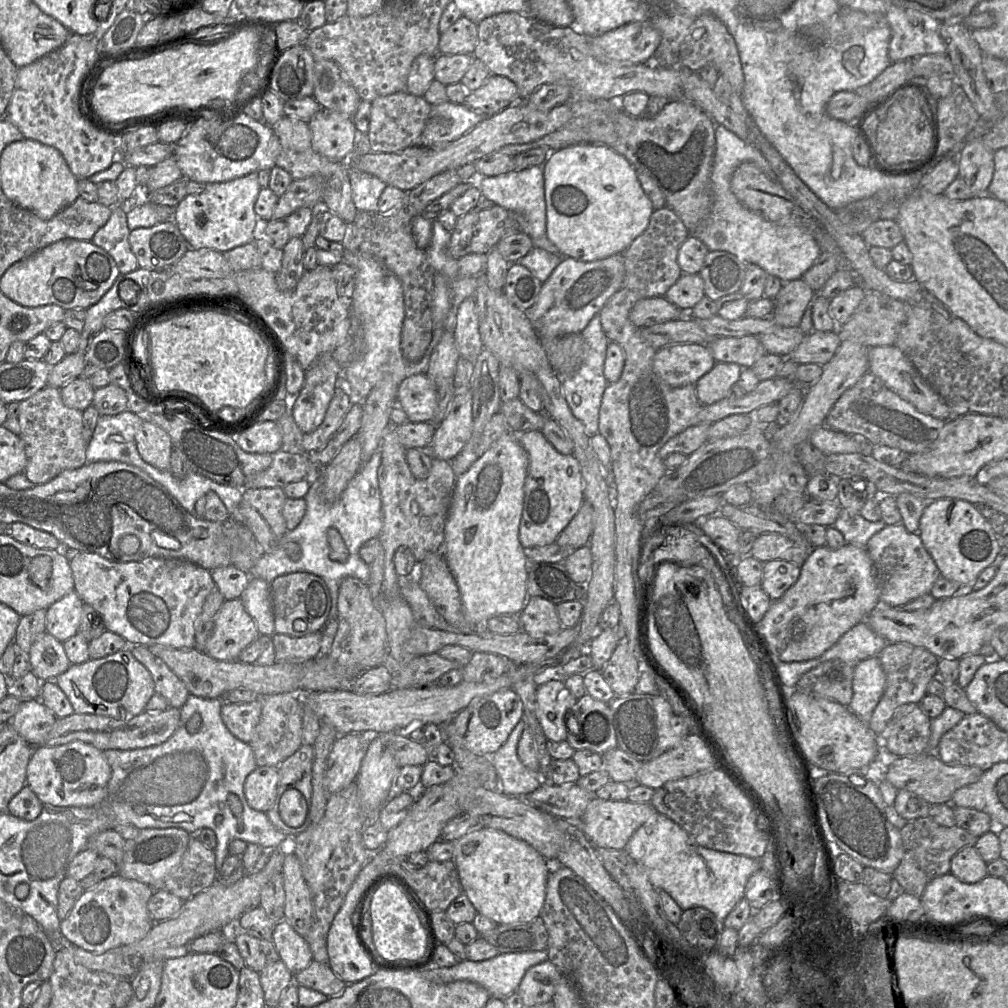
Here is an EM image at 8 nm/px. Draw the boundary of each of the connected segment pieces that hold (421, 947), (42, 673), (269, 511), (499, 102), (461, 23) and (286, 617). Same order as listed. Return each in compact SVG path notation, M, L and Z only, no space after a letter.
M391 883L380 886L373 895L370 912L373 945L379 956L388 960L415 960L425 953L424 927L409 899L398 886Z
M47 632L35 640L28 657L31 671L44 681L55 679L71 665L63 643Z
M281 487L244 488L242 494L242 501L261 514L277 538L288 531L282 514L286 498Z
M490 75L485 83L467 92L464 105L485 116L492 116L519 100L517 86L504 76Z
M461 16L440 34L438 53L444 55L471 54L477 44L477 25Z
M293 572L276 577L270 583L270 597L277 634L304 637L321 632L328 622L331 595L324 580L309 572Z

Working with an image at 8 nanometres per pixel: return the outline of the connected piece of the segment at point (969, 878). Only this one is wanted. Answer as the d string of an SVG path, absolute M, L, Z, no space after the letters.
M966 846L952 858L950 873L965 883L976 883L986 877L987 863L974 846Z

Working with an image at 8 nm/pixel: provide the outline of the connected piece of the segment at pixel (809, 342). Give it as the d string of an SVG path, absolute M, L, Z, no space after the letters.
M837 330L813 331L806 334L786 358L790 358L797 364L816 363L824 366L832 359L840 344L841 339Z

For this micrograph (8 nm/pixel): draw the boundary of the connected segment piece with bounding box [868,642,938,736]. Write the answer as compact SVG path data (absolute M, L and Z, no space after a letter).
M903 642L887 644L877 656L886 676L886 687L868 726L877 736L881 736L900 706L919 704L928 694L928 683L938 677L938 657L923 647Z

